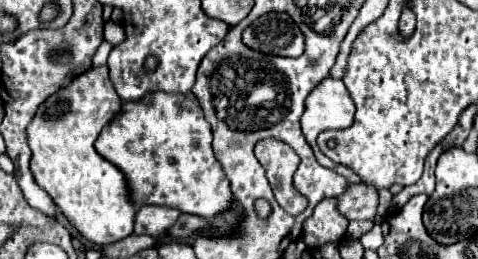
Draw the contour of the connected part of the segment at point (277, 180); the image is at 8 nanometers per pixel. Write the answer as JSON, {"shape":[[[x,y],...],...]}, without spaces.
{"shape":[[[270,138],[270,140],[258,142],[254,148],[254,154],[266,168],[266,176],[278,204],[284,210],[288,210],[292,176],[296,172],[296,152],[290,146],[282,144],[280,140]]]}

